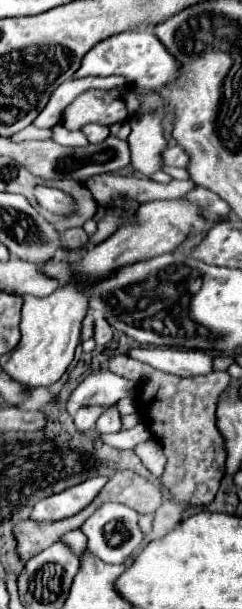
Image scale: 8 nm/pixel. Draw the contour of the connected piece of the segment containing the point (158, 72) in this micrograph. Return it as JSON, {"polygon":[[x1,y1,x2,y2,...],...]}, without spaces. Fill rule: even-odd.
{"polygon":[[127,31,123,35,113,35,111,39,105,39,103,43,97,43,85,57,79,67,79,71,73,75,73,79,79,77,89,77,89,75,99,75,99,77,109,77,109,75,121,75,129,83,147,87,147,89,159,89,171,83,175,79,177,65,175,59,165,51,163,43,153,35,153,31]]}

